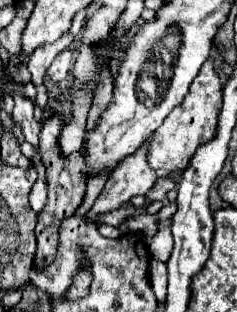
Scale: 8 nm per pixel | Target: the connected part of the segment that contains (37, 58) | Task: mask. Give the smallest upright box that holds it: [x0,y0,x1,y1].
[28,32,74,108]

